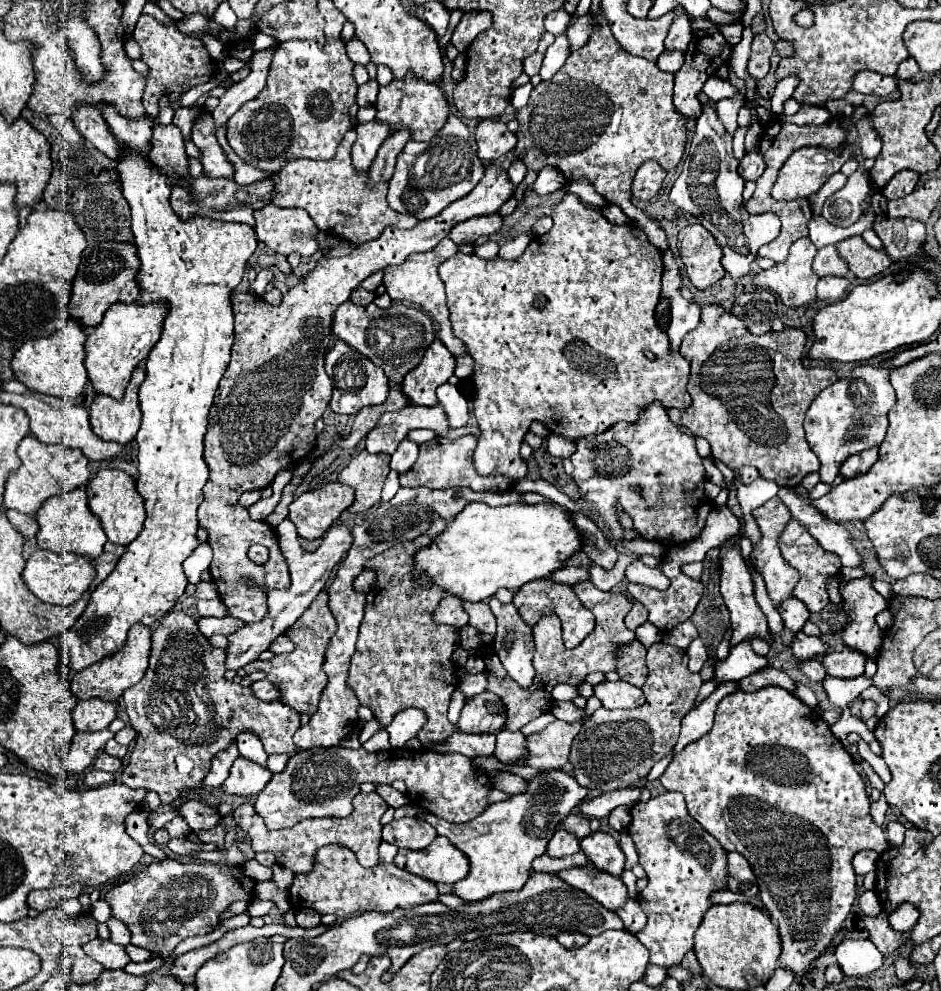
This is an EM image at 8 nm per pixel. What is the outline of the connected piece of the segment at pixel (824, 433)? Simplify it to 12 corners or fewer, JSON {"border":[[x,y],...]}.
{"border":[[857,366],[805,416],[833,482],[845,458],[879,446],[895,406],[889,370]]}

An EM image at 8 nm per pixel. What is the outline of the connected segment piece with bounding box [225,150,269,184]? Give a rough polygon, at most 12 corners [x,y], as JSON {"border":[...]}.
{"border":[[233,150],[225,152],[235,168],[237,184],[269,178],[269,174],[245,164]]}

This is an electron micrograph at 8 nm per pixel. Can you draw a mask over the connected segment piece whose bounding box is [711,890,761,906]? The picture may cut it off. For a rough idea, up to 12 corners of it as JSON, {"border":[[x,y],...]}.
{"border":[[729,890],[711,894],[713,904],[751,902],[759,904],[757,898],[745,898]]}

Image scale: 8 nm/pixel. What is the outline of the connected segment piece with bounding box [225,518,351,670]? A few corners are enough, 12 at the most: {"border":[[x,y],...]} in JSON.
{"border":[[295,524],[277,526],[291,586],[269,596],[269,612],[227,636],[225,668],[239,670],[309,608],[351,546],[333,526],[315,552]]}

